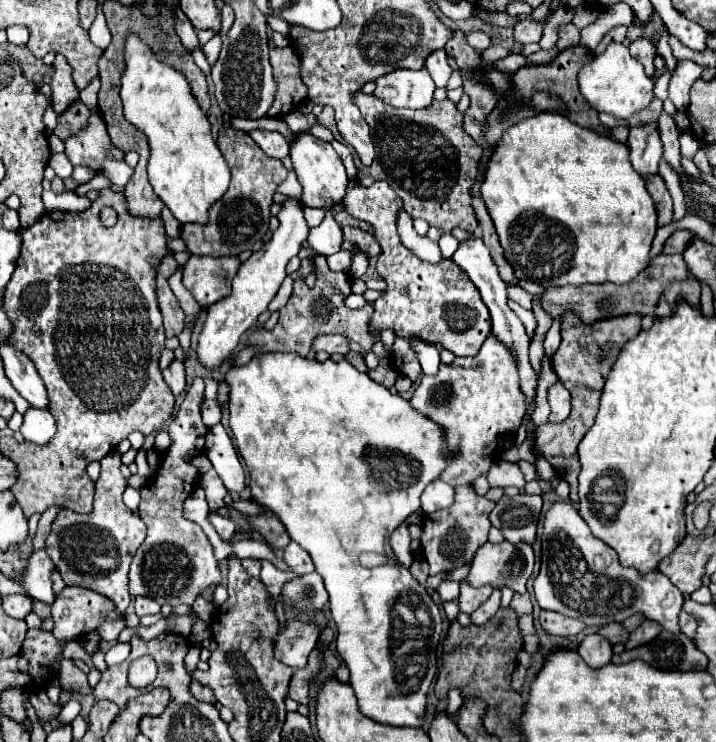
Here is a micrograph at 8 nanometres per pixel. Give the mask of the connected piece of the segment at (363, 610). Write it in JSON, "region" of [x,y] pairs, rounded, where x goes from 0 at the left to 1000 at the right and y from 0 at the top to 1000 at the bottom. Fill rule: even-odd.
{"region":[[[377,474],[377,477],[355,480],[344,493],[321,496],[313,509],[321,518],[321,577],[327,582],[327,598],[335,606],[338,617],[344,620],[344,628],[349,636],[348,654],[352,671],[355,675],[380,685],[388,693],[394,706],[402,712],[405,725],[413,733],[419,733],[425,741],[430,741],[430,747],[439,755],[441,771],[453,779],[455,795],[461,801],[464,833],[472,844],[469,871],[472,871],[478,889],[486,895],[489,922],[497,933],[500,951],[503,951],[506,962],[511,962],[514,968],[520,968],[531,976],[589,978],[592,976],[592,957],[595,957],[595,935],[598,935],[598,927],[601,927],[606,908],[609,908],[609,871],[612,871],[615,852],[617,852],[617,830],[615,830],[606,809],[598,803],[595,795],[587,795],[587,787],[575,779],[575,774],[570,774],[567,765],[553,763],[553,752],[550,752],[547,739],[542,736],[542,725],[550,717],[550,712],[556,712],[575,690],[581,690],[587,685],[587,668],[589,668],[592,658],[601,650],[615,644],[620,628],[631,617],[631,606],[623,598],[620,577],[615,571],[592,563],[592,558],[587,558],[581,550],[575,550],[575,544],[570,539],[564,539],[559,531],[545,531],[542,523],[517,512],[511,504],[500,501],[483,485],[444,488],[444,485],[422,482],[416,477]],[[506,744],[534,747],[542,752],[542,757],[534,763],[525,763],[525,765],[511,765],[503,760]]]}

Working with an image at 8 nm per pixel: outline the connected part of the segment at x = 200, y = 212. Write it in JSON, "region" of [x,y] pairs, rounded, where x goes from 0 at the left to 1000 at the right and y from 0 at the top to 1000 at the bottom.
{"region":[[[182,46],[176,54],[176,94],[170,100],[168,129],[173,137],[173,159],[207,183],[209,202],[212,202],[209,218],[207,218],[207,240],[209,240],[215,259],[237,280],[240,291],[251,302],[291,299],[291,283],[318,256],[321,226],[318,226],[316,216],[310,213],[310,205],[304,202],[302,191],[296,189],[293,164],[291,164],[288,154],[279,148],[274,132],[268,129],[260,105],[240,89],[232,89],[223,81],[218,81],[212,67],[201,57],[196,51],[190,51],[190,46]]]}

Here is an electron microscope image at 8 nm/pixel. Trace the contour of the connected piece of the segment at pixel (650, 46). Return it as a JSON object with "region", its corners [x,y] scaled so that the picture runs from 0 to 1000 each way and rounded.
{"region":[[[897,49],[897,51],[888,51],[883,59],[880,59],[880,73],[894,81],[902,92],[902,100],[911,102],[913,100],[913,75],[916,75],[916,62],[913,57],[905,51],[905,49]]]}

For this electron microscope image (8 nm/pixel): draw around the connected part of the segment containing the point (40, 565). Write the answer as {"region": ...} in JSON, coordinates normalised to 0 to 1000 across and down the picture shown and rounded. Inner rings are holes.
{"region":[[[53,741],[39,752],[34,774],[28,774],[28,779],[20,779],[20,782],[34,792],[34,798],[42,806],[70,814],[75,809],[73,782],[70,782],[73,768],[75,768],[75,760],[67,752],[67,747],[61,741]]]}

